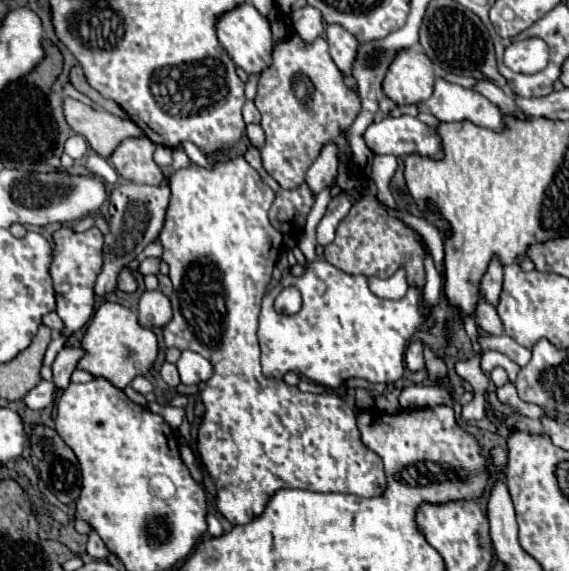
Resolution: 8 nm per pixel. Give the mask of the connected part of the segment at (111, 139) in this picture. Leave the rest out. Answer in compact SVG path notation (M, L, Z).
M65 98L67 124L81 136L87 138L89 146L103 158L109 158L113 150L125 138L137 138L143 132L131 120L121 120L105 110L95 110L73 98Z

